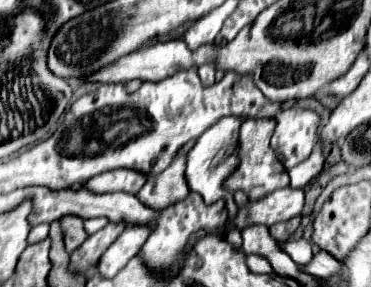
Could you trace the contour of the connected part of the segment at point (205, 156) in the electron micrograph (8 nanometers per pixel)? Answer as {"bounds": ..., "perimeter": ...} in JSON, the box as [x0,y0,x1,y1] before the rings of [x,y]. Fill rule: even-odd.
{"bounds":[186,116,242,248],"perimeter":[[[234,116],[222,118],[218,124],[214,124],[210,130],[206,130],[206,132],[196,140],[196,146],[188,152],[186,161],[186,180],[188,180],[190,190],[199,193],[208,205],[215,203],[216,200],[224,200],[224,202],[226,202],[229,215],[226,240],[228,240],[234,248],[240,248],[240,244],[242,244],[241,233],[233,225],[236,208],[238,208],[238,206],[236,206],[236,202],[234,202],[232,192],[228,192],[228,190],[224,188],[224,182],[226,182],[226,178],[232,174],[232,170],[236,170],[236,164],[240,162],[240,160],[238,160],[238,130],[240,130],[240,124],[242,124],[240,118],[234,118]]]}

